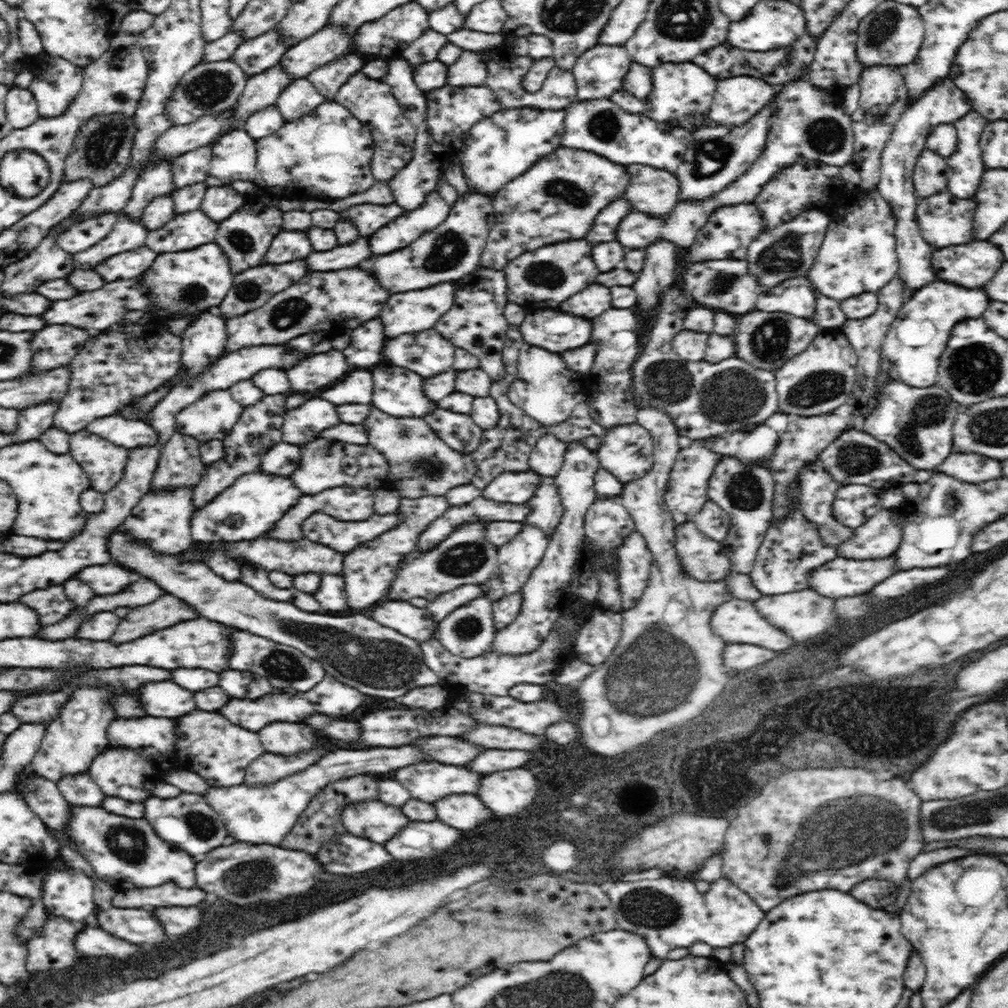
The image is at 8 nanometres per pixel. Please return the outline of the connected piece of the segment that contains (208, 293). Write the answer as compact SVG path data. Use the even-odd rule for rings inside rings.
M211 241L210 244L178 252L163 253L153 260L150 268L138 277L138 285L144 285L148 292L150 309L182 313L192 316L201 310L217 310L230 290L234 274L230 271L230 260L221 246Z

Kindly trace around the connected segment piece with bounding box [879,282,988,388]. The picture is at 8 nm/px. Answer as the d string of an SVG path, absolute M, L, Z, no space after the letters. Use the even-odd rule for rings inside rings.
M932 282L924 288L920 288L898 312L896 320L892 321L890 332L886 332L881 347L879 348L881 361L880 368L887 376L894 381L902 382L914 388L929 388L937 385L939 369L939 358L947 345L950 330L958 320L964 320L966 316L982 316L986 310L986 294L978 290L966 290L948 282Z

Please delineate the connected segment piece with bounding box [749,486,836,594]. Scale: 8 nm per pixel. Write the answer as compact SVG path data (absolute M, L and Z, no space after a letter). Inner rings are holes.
M790 487L785 494L789 496L790 508L786 508L786 516L771 521L766 534L758 549L753 566L749 572L754 588L762 594L782 594L782 592L796 592L808 589L806 574L824 562L836 558L836 548L822 543L821 532L817 524L810 523L802 513L800 501L800 488Z

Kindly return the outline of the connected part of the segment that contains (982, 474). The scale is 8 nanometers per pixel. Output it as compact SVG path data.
M960 452L950 454L935 471L970 484L978 484L1002 476L1002 468L998 460L990 460L982 455L962 456Z

